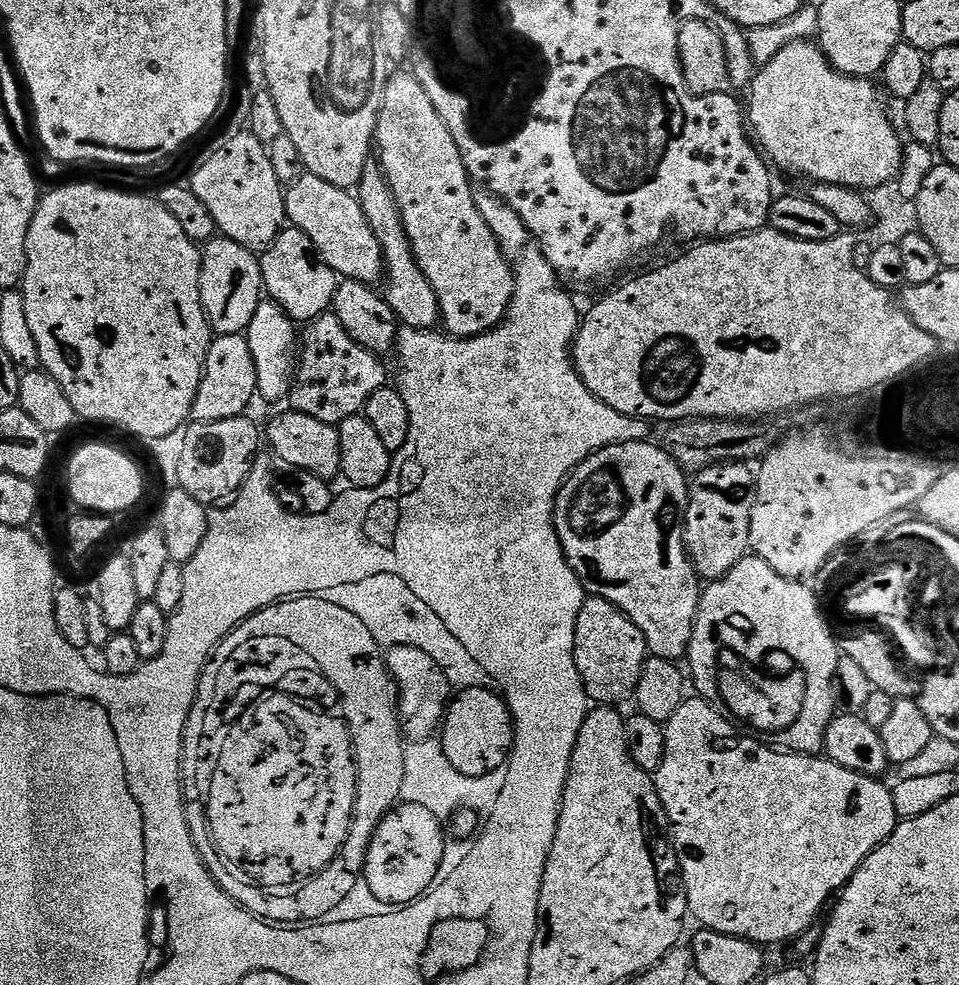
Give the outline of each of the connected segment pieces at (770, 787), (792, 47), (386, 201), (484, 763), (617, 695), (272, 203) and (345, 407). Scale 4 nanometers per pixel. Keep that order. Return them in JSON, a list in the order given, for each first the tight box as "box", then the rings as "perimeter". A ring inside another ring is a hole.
[{"box":[654,698,898,946],"perimeter":[[[699,698],[685,699],[678,710],[664,724],[666,734],[666,754],[662,758],[662,766],[654,773],[658,798],[662,802],[664,812],[671,825],[670,836],[674,841],[676,856],[680,860],[680,870],[684,878],[684,888],[688,891],[689,913],[709,932],[721,932],[737,936],[743,940],[761,946],[780,944],[783,940],[795,941],[813,927],[812,924],[820,916],[824,903],[831,901],[843,889],[850,878],[866,862],[866,858],[879,844],[885,844],[896,828],[898,817],[895,812],[893,789],[875,776],[863,776],[854,770],[846,770],[846,766],[838,766],[838,762],[825,758],[820,754],[805,754],[777,750],[767,743],[761,742],[755,735],[743,736],[741,729],[729,717],[716,711],[706,700]]]},{"box":[746,40,904,190],"perimeter":[[[792,40],[753,75],[746,99],[746,120],[763,155],[792,176],[857,190],[891,185],[903,164],[904,144],[880,101],[881,89],[872,83],[868,78],[843,76],[828,63],[824,51],[815,43]]]},{"box":[358,162,440,330],"perimeter":[[[369,162],[364,171],[364,177],[358,185],[358,199],[362,210],[366,214],[366,222],[370,222],[370,230],[374,230],[374,238],[382,248],[386,275],[382,284],[388,287],[386,299],[388,309],[396,316],[403,327],[414,330],[432,330],[440,320],[440,303],[422,270],[416,265],[412,253],[412,243],[404,230],[404,223],[400,218],[400,211],[396,206],[396,199],[386,182],[379,163]]]},{"box":[444,692,508,776],"perimeter":[[[468,692],[463,698],[460,719],[457,719],[453,730],[444,734],[444,744],[448,744],[448,756],[452,756],[452,764],[448,766],[448,776],[456,772],[468,772],[468,776],[484,776],[488,768],[496,768],[500,760],[504,760],[504,752],[508,752],[508,716],[504,716],[504,704],[496,700],[496,696],[488,696],[488,692]]]},{"box":[574,596,649,706],"perimeter":[[[597,596],[585,599],[582,610],[578,610],[578,626],[574,626],[574,662],[589,701],[600,706],[620,706],[623,700],[631,701],[649,655],[642,630],[618,606]]]},{"box":[190,130,285,254],"perimeter":[[[251,130],[228,132],[220,136],[204,152],[190,187],[202,206],[210,210],[219,235],[238,242],[251,252],[260,254],[272,246],[285,227],[284,193],[282,181],[274,174],[265,144],[254,138]]]},{"box":[286,314,385,426],"perimeter":[[[334,314],[317,317],[303,330],[295,381],[286,399],[291,411],[310,414],[310,418],[318,418],[318,422],[337,426],[346,418],[361,415],[370,394],[385,387],[381,357],[354,342],[354,338],[346,334],[346,326],[342,326]]]}]

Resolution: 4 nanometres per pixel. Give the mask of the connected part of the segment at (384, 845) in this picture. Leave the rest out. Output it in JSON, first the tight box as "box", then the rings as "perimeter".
{"box":[368,806,445,901],"perimeter":[[[414,806],[400,809],[384,821],[384,827],[380,828],[379,836],[376,836],[372,853],[368,860],[368,876],[376,893],[384,900],[402,901],[410,900],[413,896],[423,892],[430,882],[434,882],[434,874],[437,873],[437,865],[441,863],[441,849],[445,846],[441,840],[439,827],[416,826],[416,810]]]}

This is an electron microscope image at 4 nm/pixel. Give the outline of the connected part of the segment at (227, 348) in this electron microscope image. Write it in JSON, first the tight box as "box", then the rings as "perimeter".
{"box":[191,334,257,424],"perimeter":[[[244,334],[238,336],[216,336],[208,348],[204,373],[194,398],[191,419],[205,424],[222,422],[226,418],[243,416],[249,411],[252,400],[257,399],[254,358]]]}

